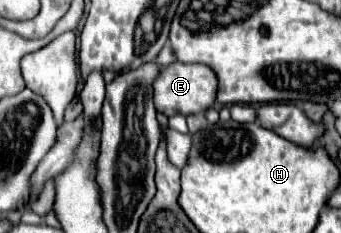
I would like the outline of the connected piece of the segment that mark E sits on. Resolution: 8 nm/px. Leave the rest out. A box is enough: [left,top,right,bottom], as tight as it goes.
[155,64,217,116]

